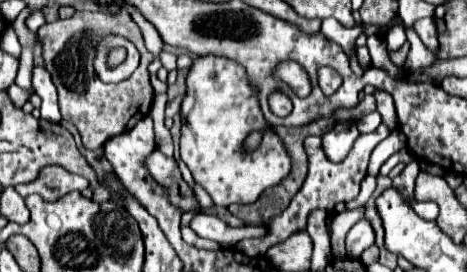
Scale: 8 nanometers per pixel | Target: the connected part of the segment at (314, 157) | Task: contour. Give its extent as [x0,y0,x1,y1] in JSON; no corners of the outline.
[236,124,390,256]

